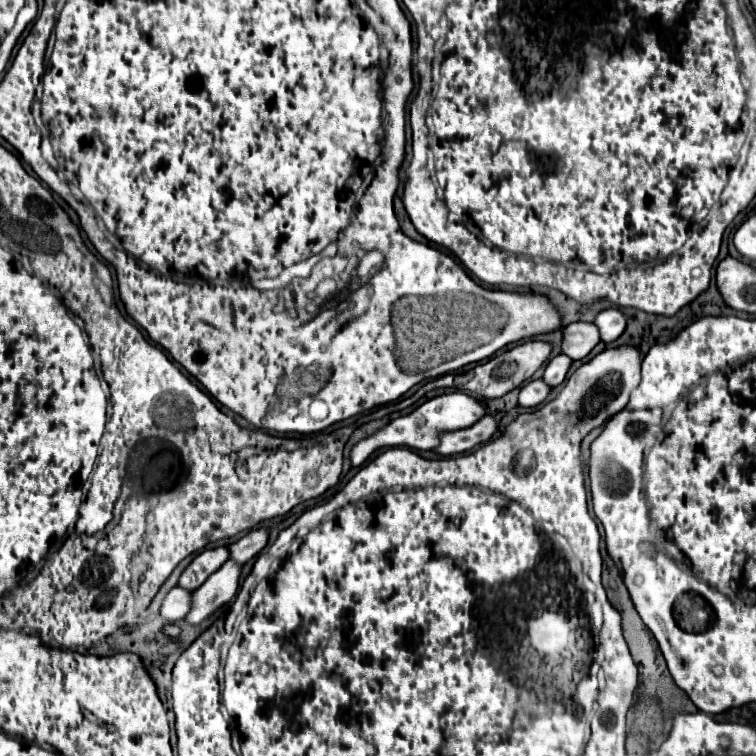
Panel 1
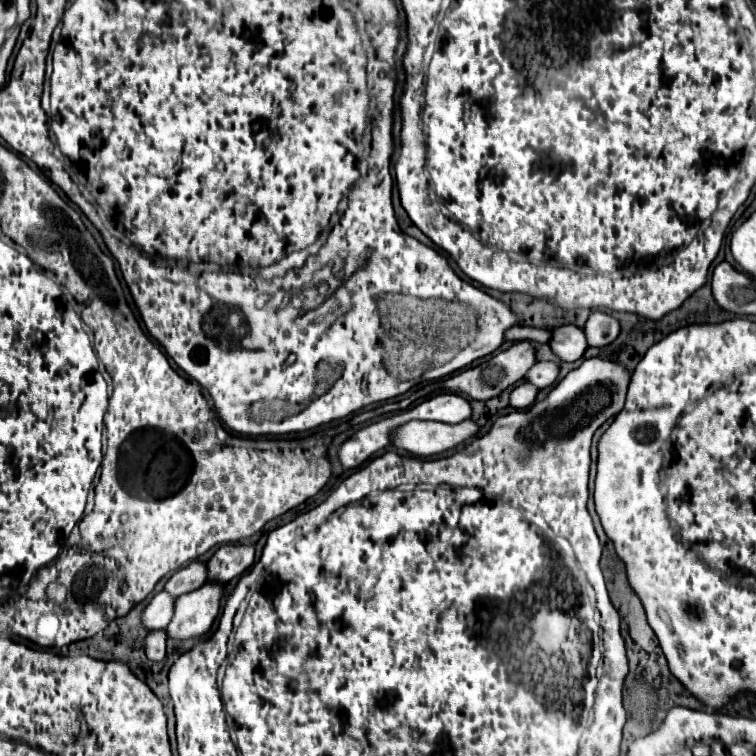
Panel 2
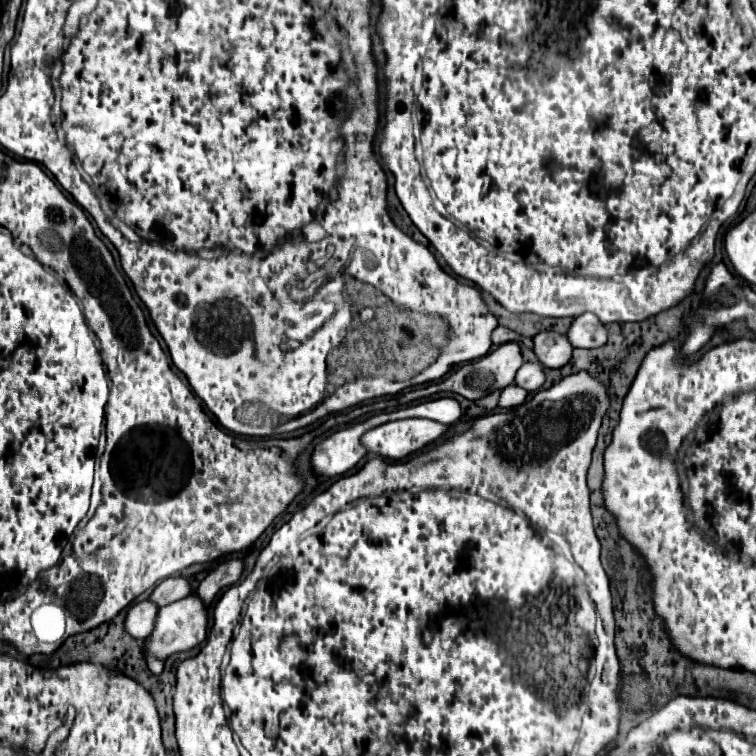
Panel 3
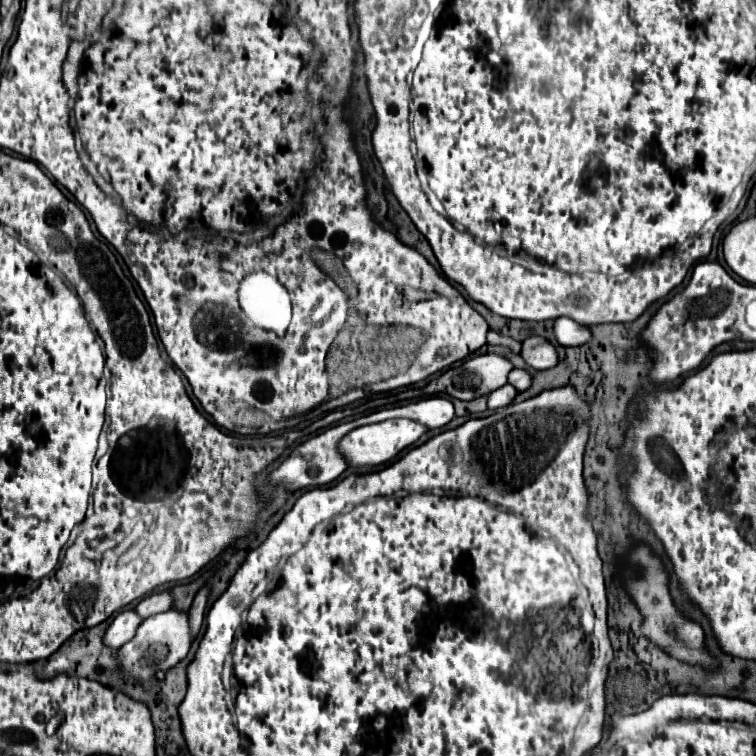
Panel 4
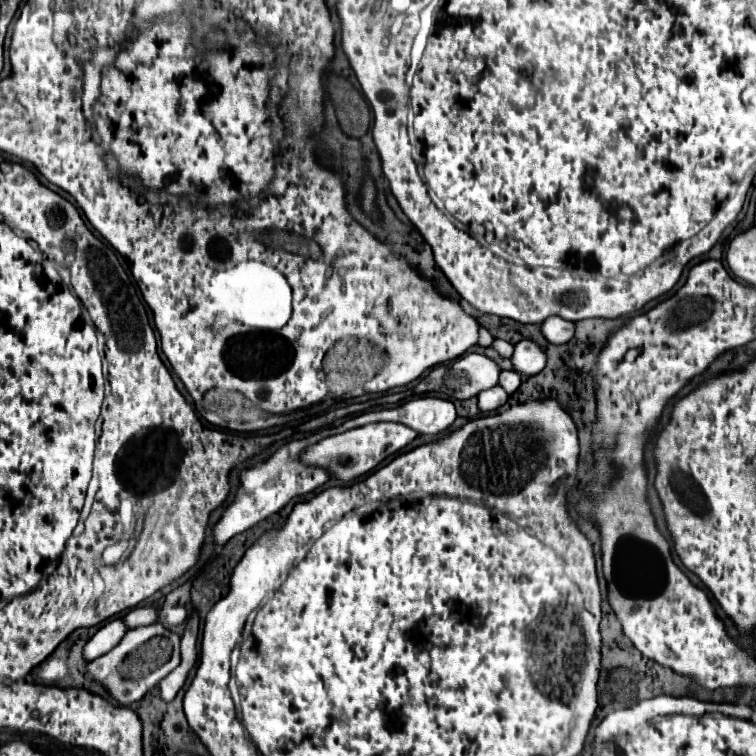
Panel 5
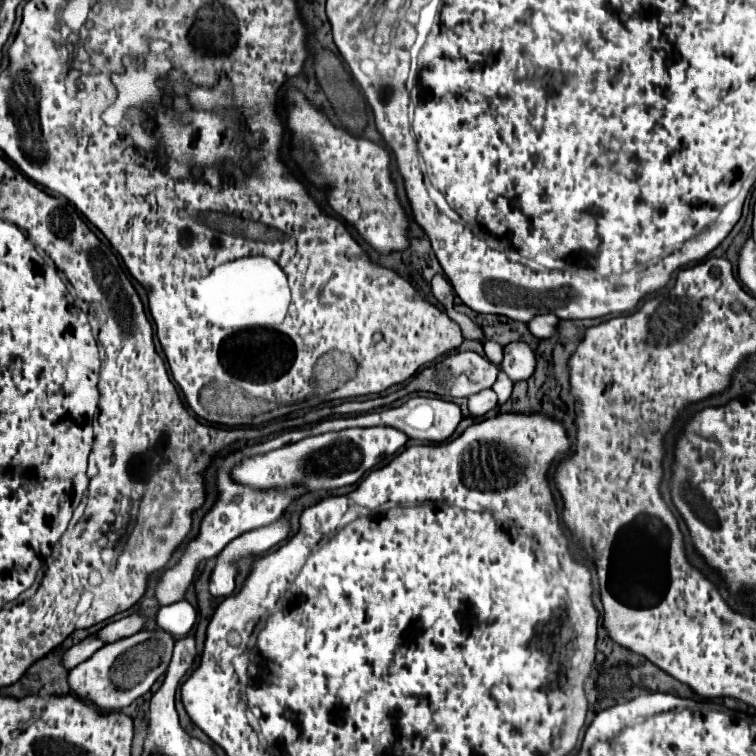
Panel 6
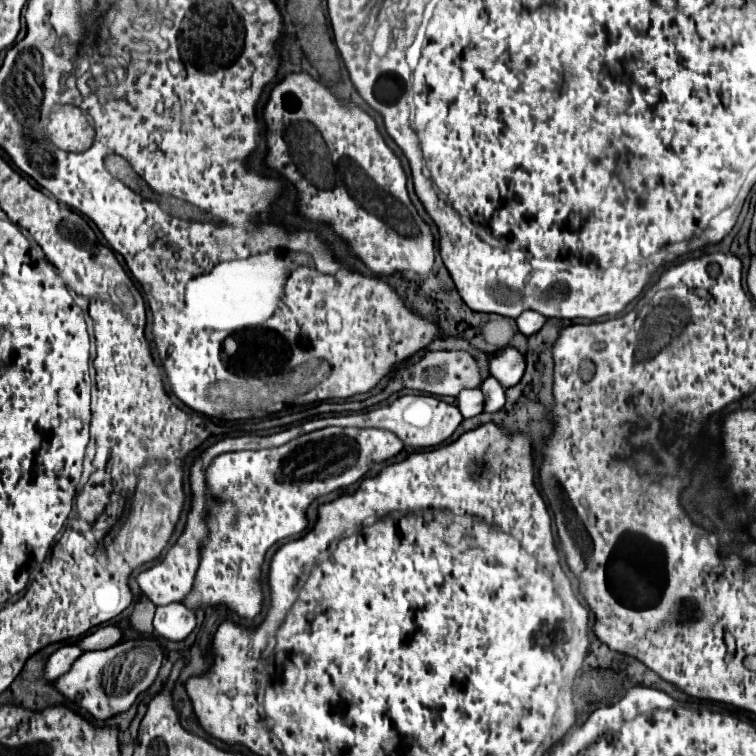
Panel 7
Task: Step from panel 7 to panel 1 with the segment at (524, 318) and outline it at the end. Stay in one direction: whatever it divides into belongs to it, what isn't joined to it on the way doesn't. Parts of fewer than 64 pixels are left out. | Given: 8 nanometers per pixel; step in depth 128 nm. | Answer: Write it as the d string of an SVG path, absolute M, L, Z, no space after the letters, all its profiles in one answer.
M618 308L602 310L594 322L600 330L602 342L614 342L626 328L626 316Z

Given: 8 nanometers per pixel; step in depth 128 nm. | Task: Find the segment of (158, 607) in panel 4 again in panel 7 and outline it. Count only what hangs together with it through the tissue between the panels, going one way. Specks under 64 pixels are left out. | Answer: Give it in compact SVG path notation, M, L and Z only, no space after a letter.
M108 624L108 626L98 628L96 632L84 636L78 644L86 650L106 650L106 648L118 644L120 640L122 640L122 630L118 626Z

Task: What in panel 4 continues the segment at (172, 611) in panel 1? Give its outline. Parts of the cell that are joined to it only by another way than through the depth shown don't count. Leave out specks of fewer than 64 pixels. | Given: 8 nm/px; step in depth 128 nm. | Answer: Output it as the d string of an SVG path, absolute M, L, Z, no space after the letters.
M124 610L120 612L112 626L108 628L106 636L104 636L104 644L110 644L110 648L120 648L124 646L128 640L134 638L136 634L136 628L142 624L142 618L136 616L134 610Z

